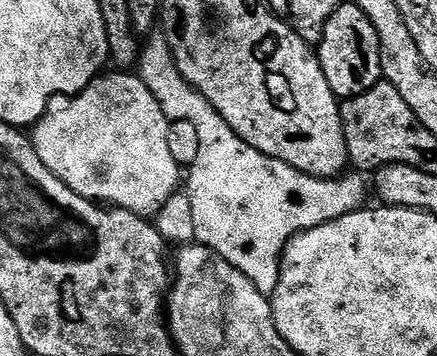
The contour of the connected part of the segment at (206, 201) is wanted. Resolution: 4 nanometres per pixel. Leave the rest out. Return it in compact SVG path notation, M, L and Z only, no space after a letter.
M155 32L146 39L137 63L137 76L153 92L153 100L161 104L161 112L171 122L189 120L197 128L201 139L201 148L197 152L197 160L189 168L185 178L185 191L193 204L193 221L196 228L195 242L200 246L208 246L217 256L229 260L233 268L237 268L257 288L257 292L270 296L277 288L279 279L279 259L287 247L288 240L295 234L305 232L309 228L317 228L329 220L337 220L346 214L360 209L369 194L369 182L362 173L347 172L332 180L329 178L314 178L289 164L285 160L277 160L273 156L265 156L265 152L257 152L209 104L205 96L201 96L181 76L177 64L173 60L173 52L167 43L167 37L161 32Z

